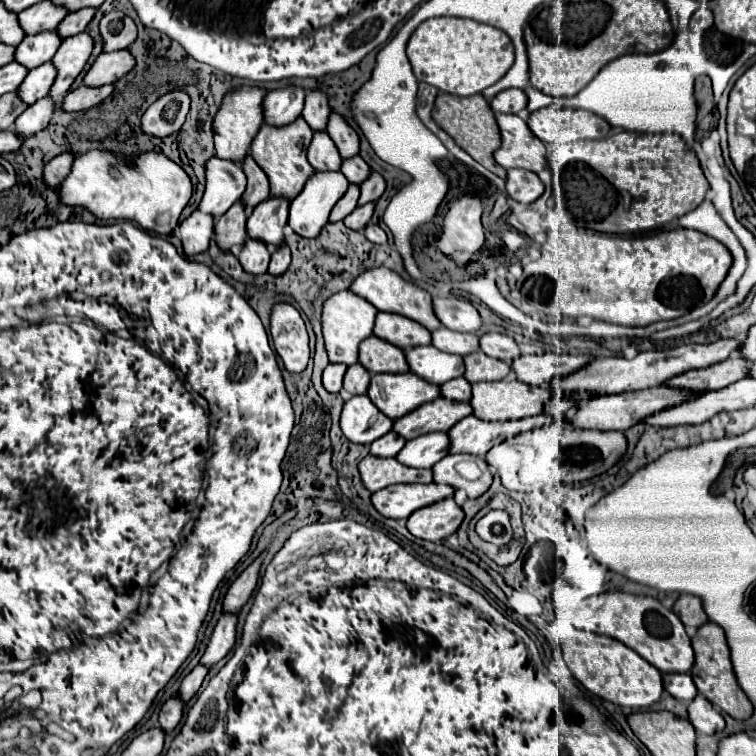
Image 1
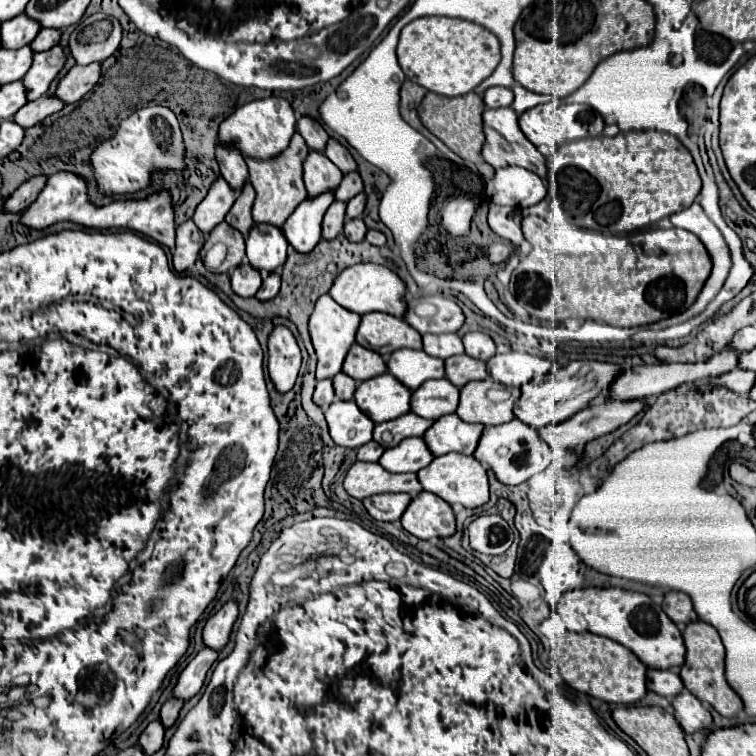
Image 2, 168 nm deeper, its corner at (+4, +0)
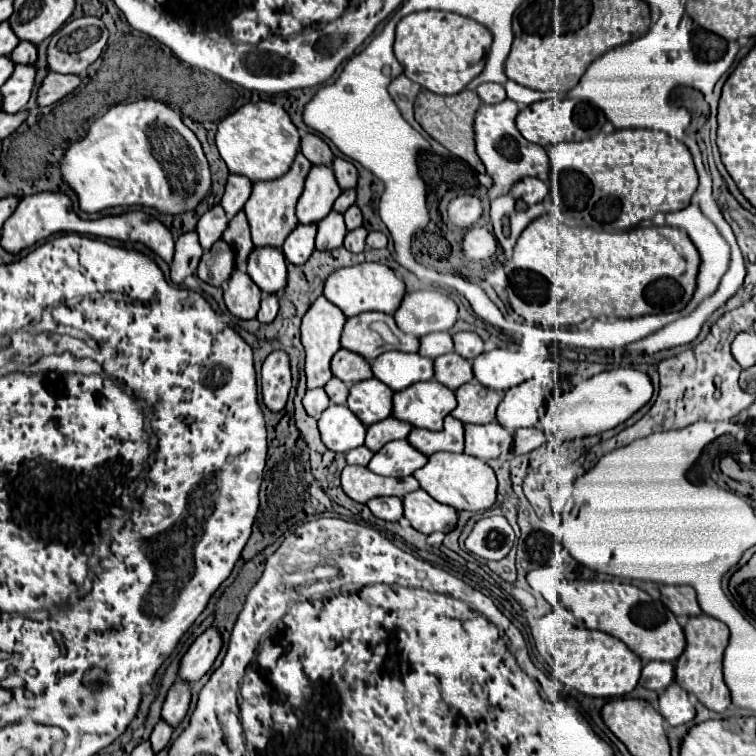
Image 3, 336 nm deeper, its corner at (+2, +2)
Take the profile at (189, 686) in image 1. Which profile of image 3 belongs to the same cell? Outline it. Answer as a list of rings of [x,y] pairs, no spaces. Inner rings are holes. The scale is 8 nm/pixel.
[[[158,722],[156,724],[156,728],[154,728],[154,732],[152,732],[152,736],[150,736],[150,746],[152,746],[152,752],[154,754],[158,754],[160,750],[164,750],[166,748],[166,744],[168,744],[168,740],[170,740],[170,736],[172,736],[172,728],[166,724],[166,722]]]

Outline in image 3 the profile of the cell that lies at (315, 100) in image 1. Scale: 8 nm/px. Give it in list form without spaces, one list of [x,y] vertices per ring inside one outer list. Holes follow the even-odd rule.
[[[306,134],[302,138],[302,148],[300,152],[316,166],[316,164],[324,164],[324,166],[332,166],[332,160],[334,160],[334,154],[330,152],[328,144],[324,140],[320,140],[318,136],[314,134]]]

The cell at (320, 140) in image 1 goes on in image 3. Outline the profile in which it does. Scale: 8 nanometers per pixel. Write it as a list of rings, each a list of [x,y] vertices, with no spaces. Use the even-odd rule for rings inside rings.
[[[312,166],[304,192],[296,204],[296,218],[300,224],[316,224],[328,216],[334,200],[340,196],[332,168]]]

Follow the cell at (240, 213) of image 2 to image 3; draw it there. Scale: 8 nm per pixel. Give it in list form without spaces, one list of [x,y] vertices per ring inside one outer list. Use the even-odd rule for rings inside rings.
[[[244,212],[236,214],[234,220],[230,220],[228,230],[224,232],[222,240],[234,250],[234,266],[238,268],[248,254],[252,252],[252,240],[250,240],[250,230],[248,230],[248,220],[244,218]]]

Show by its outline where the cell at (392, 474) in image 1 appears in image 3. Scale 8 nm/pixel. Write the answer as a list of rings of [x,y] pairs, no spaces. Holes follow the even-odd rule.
[[[346,466],[340,474],[342,490],[360,504],[366,504],[378,496],[398,496],[404,498],[408,492],[418,490],[414,476],[408,478],[386,478],[372,474],[366,466]]]

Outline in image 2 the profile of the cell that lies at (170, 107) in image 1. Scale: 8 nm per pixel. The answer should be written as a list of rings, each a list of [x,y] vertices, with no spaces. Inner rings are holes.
[[[146,106],[122,120],[114,138],[100,144],[90,156],[90,162],[96,170],[98,186],[102,192],[132,194],[148,186],[152,170],[182,168],[182,156],[184,144],[176,114],[168,106]]]

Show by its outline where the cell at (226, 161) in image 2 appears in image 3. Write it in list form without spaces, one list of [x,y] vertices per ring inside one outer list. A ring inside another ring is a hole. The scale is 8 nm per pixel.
[[[230,174],[224,198],[220,202],[222,208],[224,208],[224,212],[226,212],[226,216],[228,216],[228,220],[232,220],[244,208],[246,200],[250,198],[250,190],[252,190],[252,184],[246,182],[244,176]]]

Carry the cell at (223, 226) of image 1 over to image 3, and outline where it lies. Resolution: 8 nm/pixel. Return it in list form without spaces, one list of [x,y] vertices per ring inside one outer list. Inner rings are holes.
[[[218,242],[210,252],[204,252],[198,266],[198,278],[210,286],[222,286],[232,272],[232,250],[228,250],[224,242]]]

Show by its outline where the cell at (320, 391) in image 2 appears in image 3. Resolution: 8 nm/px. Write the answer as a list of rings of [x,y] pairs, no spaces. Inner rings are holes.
[[[314,388],[314,390],[308,390],[308,392],[304,394],[302,406],[304,406],[304,410],[306,410],[308,416],[318,418],[318,416],[330,406],[330,402],[328,402],[328,396],[324,394],[322,388]]]

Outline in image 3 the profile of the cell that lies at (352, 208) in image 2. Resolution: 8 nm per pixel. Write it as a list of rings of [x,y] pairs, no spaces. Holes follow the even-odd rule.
[[[350,206],[344,214],[344,222],[346,222],[346,230],[356,230],[362,226],[362,212],[358,206]]]

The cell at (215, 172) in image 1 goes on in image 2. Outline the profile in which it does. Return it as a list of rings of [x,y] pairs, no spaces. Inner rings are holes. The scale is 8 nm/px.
[[[218,176],[214,180],[214,184],[210,186],[206,198],[198,204],[192,220],[196,222],[196,226],[202,232],[210,232],[216,224],[220,224],[224,220],[224,216],[228,214],[230,206],[234,204],[238,192],[222,178]]]

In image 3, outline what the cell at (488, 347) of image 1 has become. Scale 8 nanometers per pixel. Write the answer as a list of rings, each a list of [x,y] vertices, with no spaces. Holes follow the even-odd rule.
[[[458,332],[452,336],[452,340],[454,340],[454,352],[466,360],[476,358],[476,354],[480,354],[484,350],[482,338],[474,332]]]

